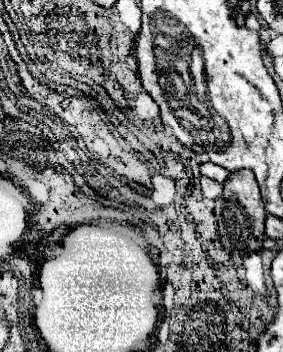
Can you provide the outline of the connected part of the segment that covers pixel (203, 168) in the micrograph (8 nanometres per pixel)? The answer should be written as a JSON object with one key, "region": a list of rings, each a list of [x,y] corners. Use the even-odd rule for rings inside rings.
{"region":[[[202,163],[202,165],[200,165],[200,173],[202,173],[204,177],[210,177],[210,179],[218,181],[218,183],[224,183],[224,181],[230,177],[230,171],[226,171],[224,167],[220,167],[220,165],[216,165],[216,163]]]}

